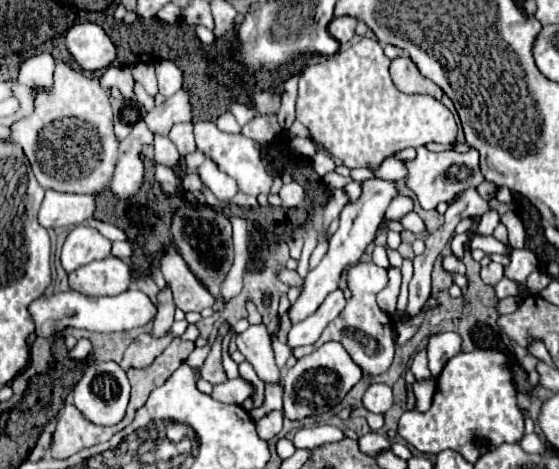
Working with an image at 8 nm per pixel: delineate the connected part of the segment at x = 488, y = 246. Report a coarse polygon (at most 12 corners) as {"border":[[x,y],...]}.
{"border":[[474,237],[472,249],[508,255],[512,247],[494,237]]}

